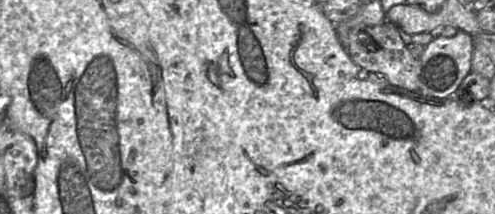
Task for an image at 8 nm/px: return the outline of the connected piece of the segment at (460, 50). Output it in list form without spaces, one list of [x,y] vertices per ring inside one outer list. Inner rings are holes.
[[[459,30],[452,37],[435,34],[425,46],[420,57],[421,74],[419,93],[425,98],[445,99],[453,97],[463,79],[472,71],[472,55],[474,44],[472,35]]]

